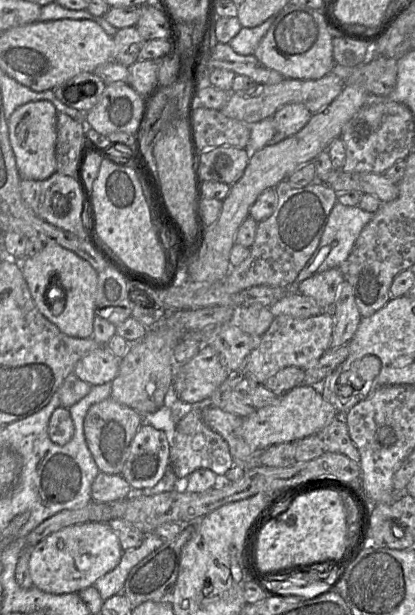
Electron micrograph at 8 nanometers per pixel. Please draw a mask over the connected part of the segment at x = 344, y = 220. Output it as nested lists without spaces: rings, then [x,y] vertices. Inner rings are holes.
[[[337,201],[328,216],[328,221],[318,247],[303,269],[299,272],[293,284],[293,288],[304,280],[323,271],[331,268],[342,268],[361,231],[371,221],[373,216],[374,213],[362,210],[358,206],[346,206]]]

